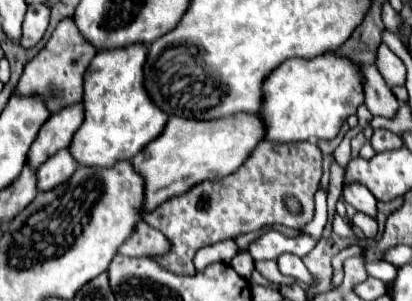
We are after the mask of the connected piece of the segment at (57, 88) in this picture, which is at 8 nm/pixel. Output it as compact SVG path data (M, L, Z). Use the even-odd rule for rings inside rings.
M64 18L58 28L52 32L46 46L24 66L20 82L16 84L16 96L30 96L36 94L46 102L50 114L62 110L62 106L72 106L82 100L82 76L94 58L96 50L80 36L78 28L74 26L72 18Z

